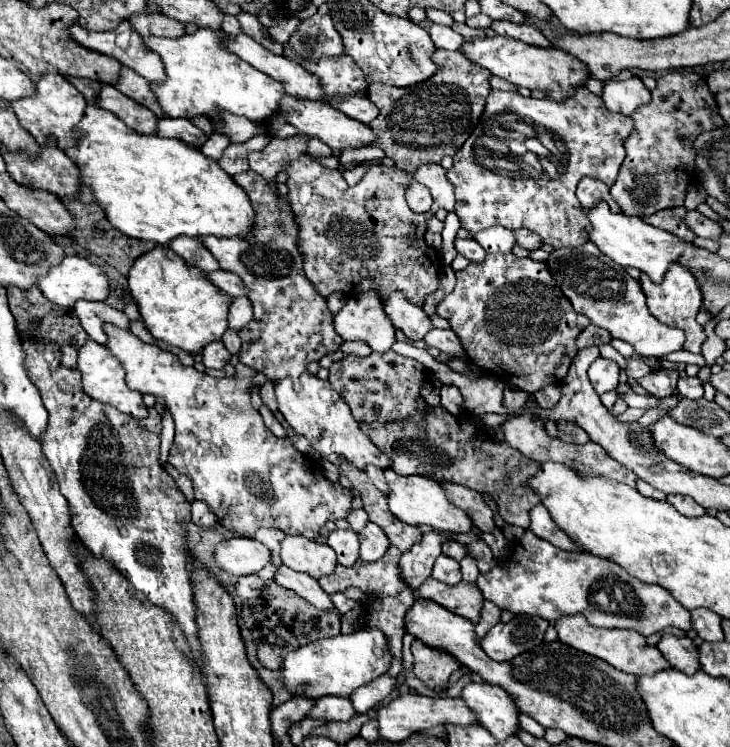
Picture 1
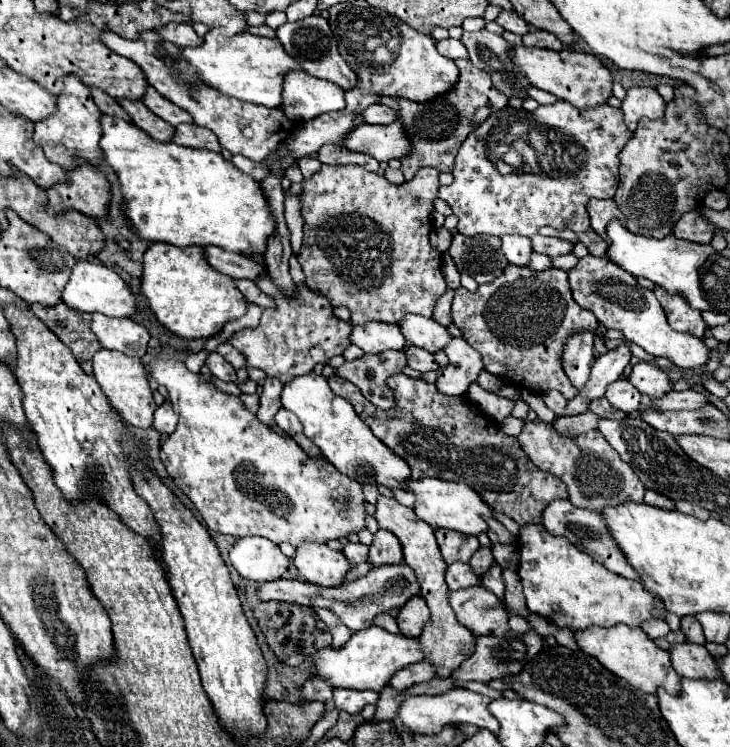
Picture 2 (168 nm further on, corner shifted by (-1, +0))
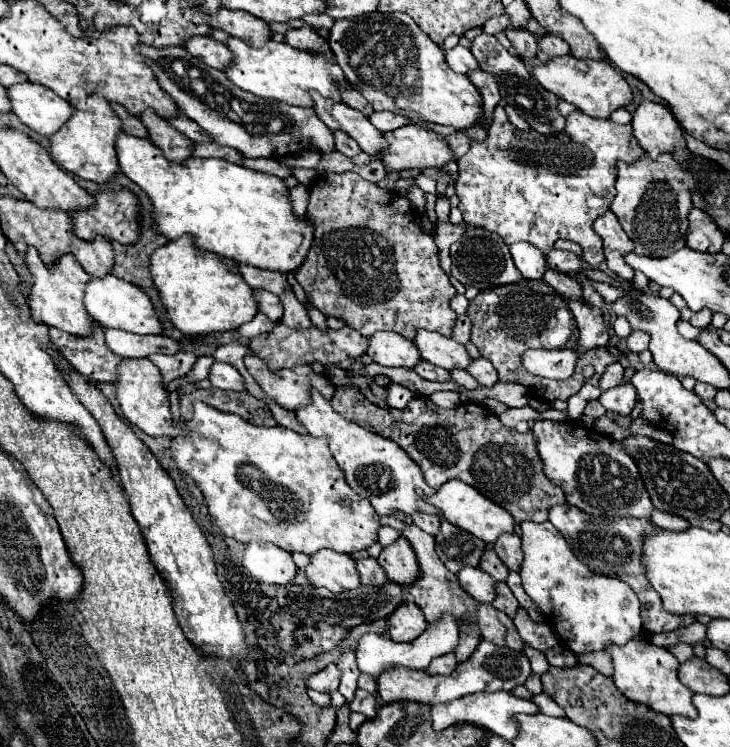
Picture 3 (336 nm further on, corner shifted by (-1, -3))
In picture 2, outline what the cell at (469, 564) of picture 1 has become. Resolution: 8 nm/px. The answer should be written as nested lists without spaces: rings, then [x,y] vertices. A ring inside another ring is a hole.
[[[481,547],[479,551],[475,551],[473,553],[473,557],[471,557],[471,561],[469,561],[469,565],[473,567],[473,571],[475,573],[479,573],[479,575],[483,575],[485,571],[489,571],[489,567],[493,565],[493,553],[491,553],[491,549],[489,547]]]

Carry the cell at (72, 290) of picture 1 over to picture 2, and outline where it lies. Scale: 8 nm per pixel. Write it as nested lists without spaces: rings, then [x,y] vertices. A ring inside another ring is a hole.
[[[97,261],[75,263],[71,279],[63,289],[63,301],[71,309],[79,309],[85,313],[103,313],[107,317],[133,317],[137,313],[137,303],[129,285],[111,267],[101,265]]]

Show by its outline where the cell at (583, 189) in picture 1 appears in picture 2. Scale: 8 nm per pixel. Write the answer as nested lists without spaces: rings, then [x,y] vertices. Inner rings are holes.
[[[603,199],[603,201],[591,201],[587,205],[589,217],[591,217],[591,227],[595,229],[595,233],[599,233],[601,237],[605,237],[607,225],[613,219],[623,219],[623,213],[619,211],[619,207],[615,205],[613,199]]]

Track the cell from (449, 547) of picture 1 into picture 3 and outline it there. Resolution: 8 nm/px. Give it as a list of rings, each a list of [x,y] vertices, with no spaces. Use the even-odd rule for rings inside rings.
[[[447,520],[441,522],[437,540],[437,556],[447,566],[449,572],[457,574],[465,566],[477,566],[479,558],[485,550],[485,542],[471,536],[469,532],[463,532],[461,528],[449,524]]]

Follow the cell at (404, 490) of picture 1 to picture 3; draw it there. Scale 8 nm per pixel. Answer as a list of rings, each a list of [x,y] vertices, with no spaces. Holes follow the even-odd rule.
[[[449,480],[439,490],[435,490],[435,496],[429,498],[429,504],[439,508],[447,522],[451,522],[457,528],[463,528],[465,532],[471,532],[473,536],[481,538],[483,542],[493,544],[503,532],[513,532],[513,526],[515,526],[515,520],[507,510],[503,510],[495,502],[487,500],[475,488],[471,488],[469,484],[463,484],[459,480]]]

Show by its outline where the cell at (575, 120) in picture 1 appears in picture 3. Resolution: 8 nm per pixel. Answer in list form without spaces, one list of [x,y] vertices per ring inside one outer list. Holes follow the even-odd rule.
[[[501,106],[493,112],[493,122],[487,128],[487,138],[483,142],[473,142],[469,152],[457,160],[459,180],[455,184],[459,196],[459,208],[469,226],[479,226],[489,232],[499,234],[505,244],[519,240],[535,244],[541,252],[553,248],[555,240],[571,240],[583,248],[583,258],[589,266],[597,268],[603,260],[601,238],[593,232],[593,220],[603,216],[611,200],[615,198],[615,162],[633,160],[643,154],[643,148],[631,134],[631,124],[615,124],[609,118],[593,118],[579,110],[571,112],[565,118],[565,130],[559,136],[543,136],[535,130],[517,130],[505,116]]]

